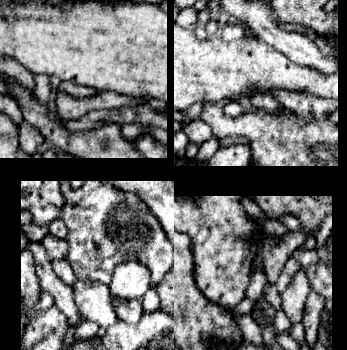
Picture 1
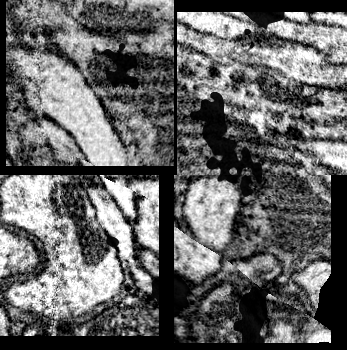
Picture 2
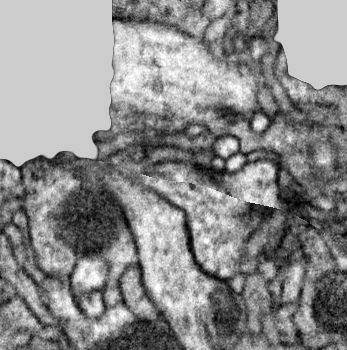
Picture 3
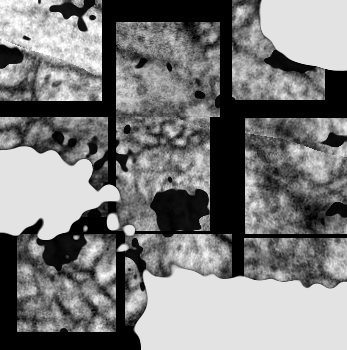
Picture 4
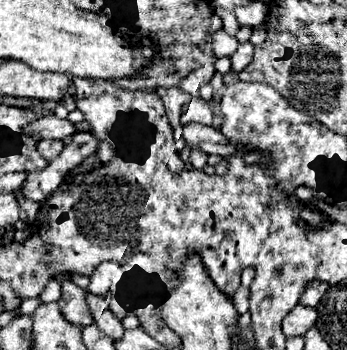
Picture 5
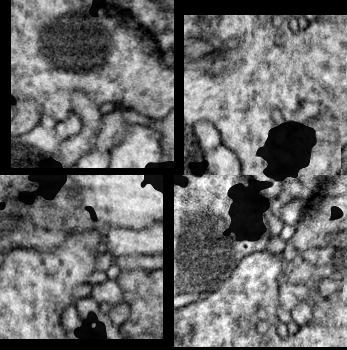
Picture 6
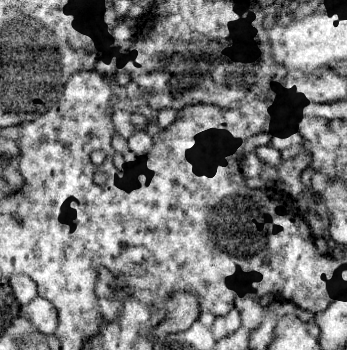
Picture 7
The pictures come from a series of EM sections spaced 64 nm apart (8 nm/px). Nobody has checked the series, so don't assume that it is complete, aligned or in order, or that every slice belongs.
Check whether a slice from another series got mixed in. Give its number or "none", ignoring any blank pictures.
2

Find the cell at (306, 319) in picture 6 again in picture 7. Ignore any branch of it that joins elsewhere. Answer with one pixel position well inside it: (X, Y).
(140, 142)

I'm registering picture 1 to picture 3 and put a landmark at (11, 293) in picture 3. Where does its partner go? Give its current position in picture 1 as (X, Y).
(49, 303)

